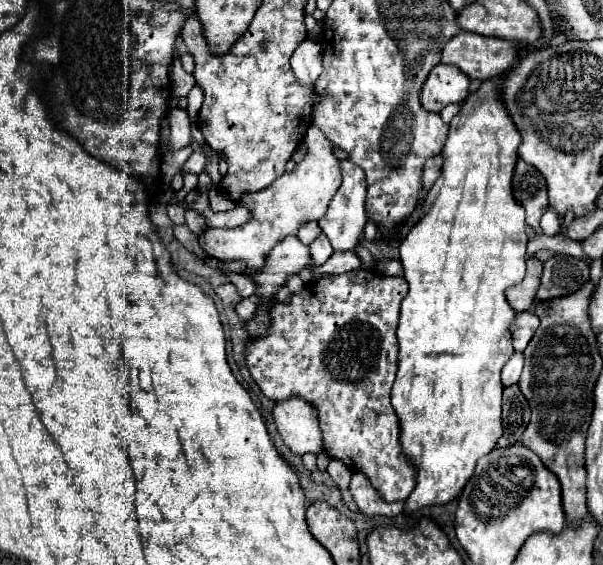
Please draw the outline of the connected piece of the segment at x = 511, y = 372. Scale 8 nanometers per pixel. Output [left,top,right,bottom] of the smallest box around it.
[502,351,524,387]

